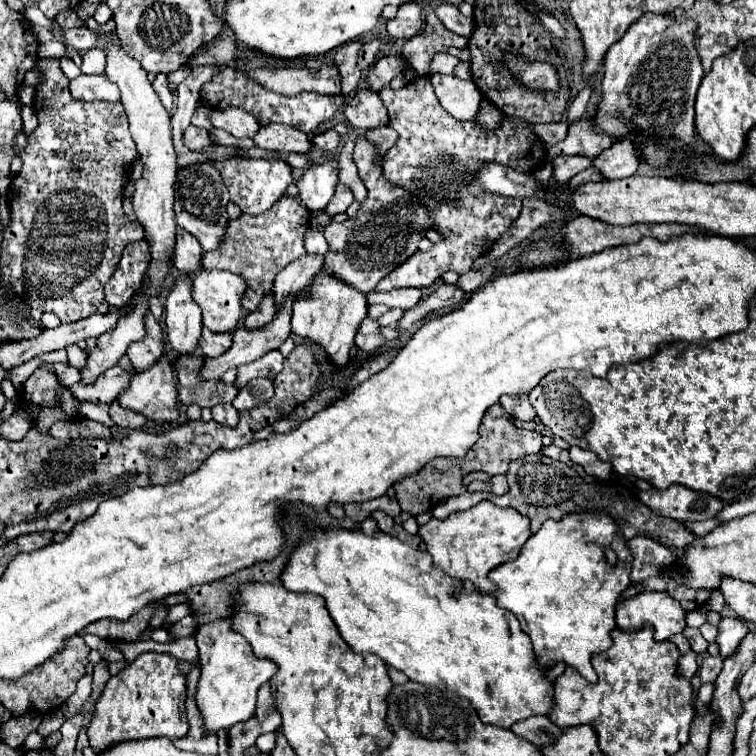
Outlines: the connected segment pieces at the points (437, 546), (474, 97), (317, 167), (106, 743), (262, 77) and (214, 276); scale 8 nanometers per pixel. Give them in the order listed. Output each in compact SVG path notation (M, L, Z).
M481 501L479 505L455 511L447 519L431 519L419 527L419 535L433 555L433 563L441 567L447 575L457 579L469 579L481 593L491 594L497 586L488 578L489 571L497 565L515 559L519 549L531 537L529 519L511 507L497 507L491 501Z
M431 75L433 91L443 109L455 119L473 119L483 99L481 91L471 79L457 79L455 75Z
M327 159L323 163L311 165L297 183L299 197L309 211L325 209L329 199L333 199L333 191L337 189L337 185L339 185L337 159Z
M143 653L133 663L113 675L95 705L95 719L87 729L91 749L101 755L121 741L169 737L181 739L189 731L185 715L185 677L177 669L177 659L161 653Z
M259 67L247 71L247 77L279 95L299 95L303 91L317 91L323 95L341 93L341 77L335 67L321 67L319 71L299 67Z
M201 271L193 279L193 299L203 309L203 325L209 327L213 333L233 333L239 327L239 321L243 317L241 299L245 295L247 283L241 279L241 275L233 275L229 271Z

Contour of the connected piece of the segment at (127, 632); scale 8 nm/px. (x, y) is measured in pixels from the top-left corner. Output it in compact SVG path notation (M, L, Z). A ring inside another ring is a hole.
M149 605L149 607L143 607L141 611L137 611L137 615L133 615L133 619L127 619L127 621L101 619L101 623L91 623L83 631L99 635L101 639L107 639L107 641L137 641L137 637L149 627L153 611L155 611L155 607Z

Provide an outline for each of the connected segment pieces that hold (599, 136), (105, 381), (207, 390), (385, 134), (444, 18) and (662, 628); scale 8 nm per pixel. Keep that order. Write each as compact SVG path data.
M581 119L569 125L569 133L563 141L547 147L547 159L557 155L581 155L587 159L595 159L603 149L611 145L613 139L609 135L597 131L589 119Z
M111 367L107 369L101 377L97 377L97 383L75 383L71 387L71 393L81 399L81 401L91 401L91 403L113 403L117 395L129 385L133 371L123 371L121 367Z
M189 353L179 355L173 361L173 367L177 371L177 399L183 405L199 405L199 407L215 407L221 403L233 403L237 397L237 387L225 385L221 379L215 381L201 381L197 371L201 367L203 359Z
M379 127L379 129L365 131L365 139L369 139L369 143L373 143L373 147L377 147L379 159L383 159L385 151L389 151L393 147L393 143L397 141L397 133L391 127Z
M441 3L437 9L435 9L437 17L441 19L441 23L453 31L453 33L459 33L463 37L469 37L473 33L473 21L463 17L455 5L449 5L449 3Z
M641 591L631 599L625 599L617 605L617 627L625 633L633 633L641 629L645 623L653 625L655 639L669 639L675 633L685 629L685 611L683 607L665 591Z

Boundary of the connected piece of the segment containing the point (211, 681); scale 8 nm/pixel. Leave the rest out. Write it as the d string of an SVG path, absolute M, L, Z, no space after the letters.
M233 617L215 619L213 623L201 625L195 639L201 661L201 679L197 683L195 699L205 727L209 731L219 731L251 719L255 711L257 689L277 673L277 663L271 659L257 659L253 655L249 641L241 633L233 631Z

